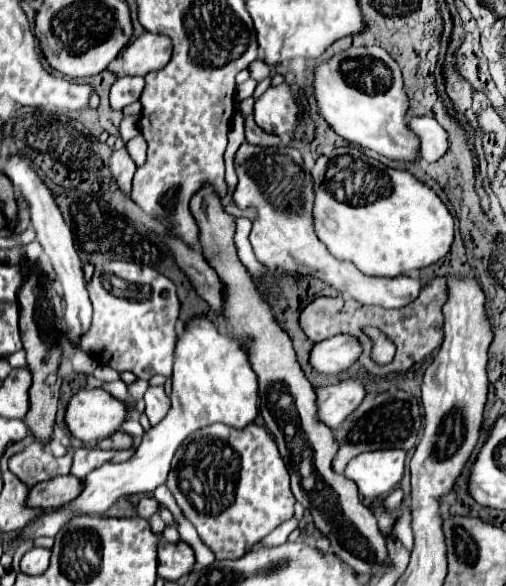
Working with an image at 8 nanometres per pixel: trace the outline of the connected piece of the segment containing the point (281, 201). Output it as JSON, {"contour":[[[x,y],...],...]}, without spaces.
{"contour":[[[242,142],[234,156],[238,186],[232,194],[240,210],[254,208],[256,218],[252,222],[250,244],[260,262],[264,262],[276,276],[288,272],[292,276],[312,274],[340,292],[350,294],[360,304],[372,304],[382,308],[404,308],[416,300],[422,290],[420,280],[410,276],[400,278],[376,278],[360,272],[352,262],[334,258],[328,248],[314,234],[312,224],[312,176],[302,170],[302,156],[292,146],[262,148]]]}

